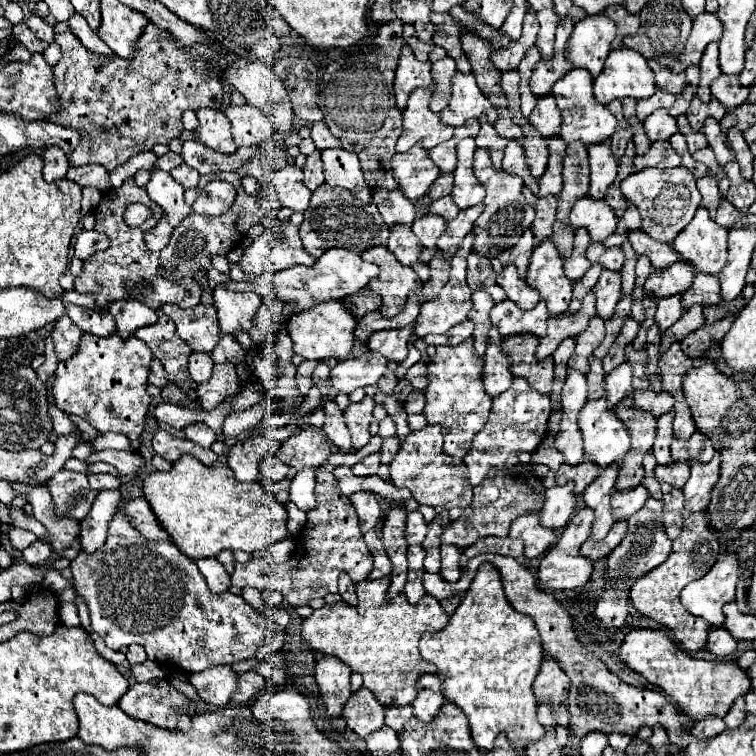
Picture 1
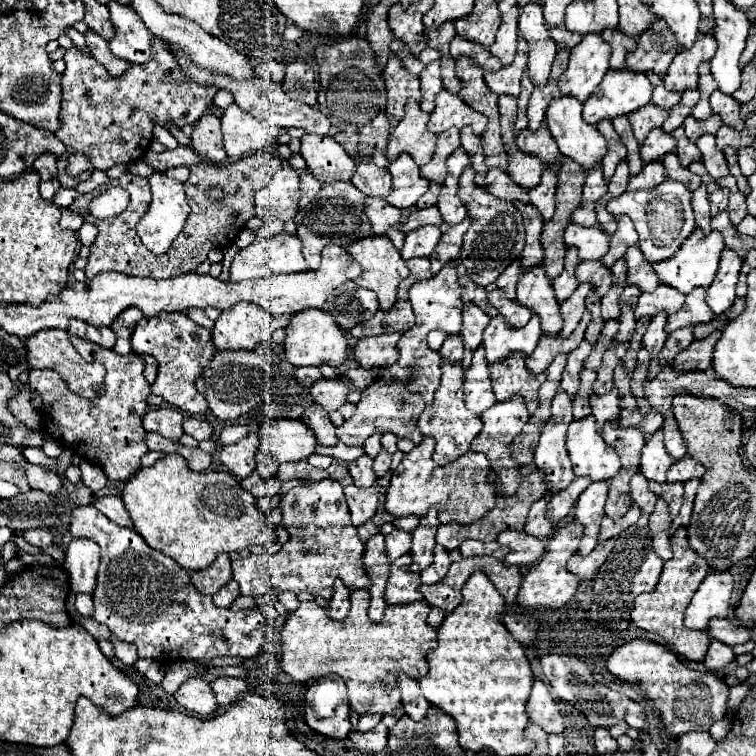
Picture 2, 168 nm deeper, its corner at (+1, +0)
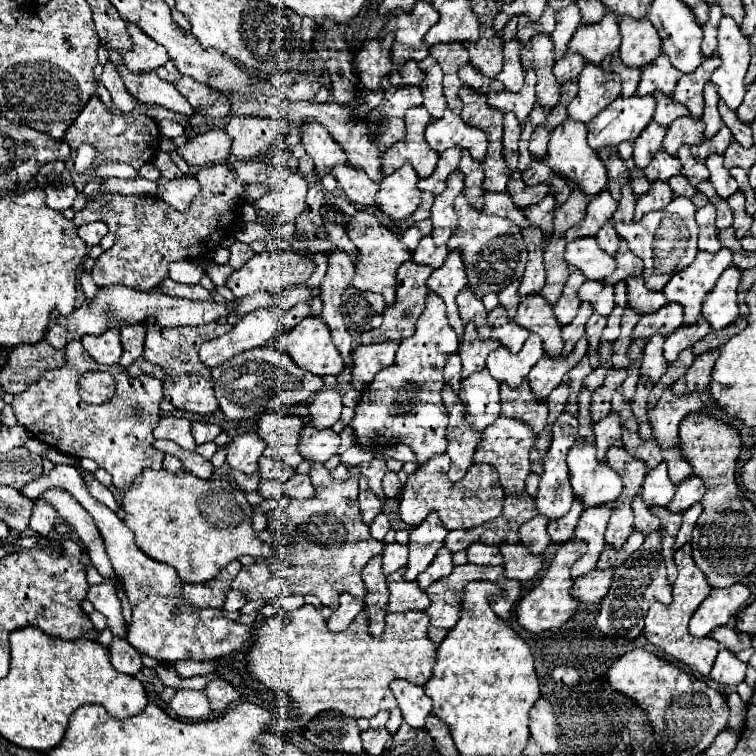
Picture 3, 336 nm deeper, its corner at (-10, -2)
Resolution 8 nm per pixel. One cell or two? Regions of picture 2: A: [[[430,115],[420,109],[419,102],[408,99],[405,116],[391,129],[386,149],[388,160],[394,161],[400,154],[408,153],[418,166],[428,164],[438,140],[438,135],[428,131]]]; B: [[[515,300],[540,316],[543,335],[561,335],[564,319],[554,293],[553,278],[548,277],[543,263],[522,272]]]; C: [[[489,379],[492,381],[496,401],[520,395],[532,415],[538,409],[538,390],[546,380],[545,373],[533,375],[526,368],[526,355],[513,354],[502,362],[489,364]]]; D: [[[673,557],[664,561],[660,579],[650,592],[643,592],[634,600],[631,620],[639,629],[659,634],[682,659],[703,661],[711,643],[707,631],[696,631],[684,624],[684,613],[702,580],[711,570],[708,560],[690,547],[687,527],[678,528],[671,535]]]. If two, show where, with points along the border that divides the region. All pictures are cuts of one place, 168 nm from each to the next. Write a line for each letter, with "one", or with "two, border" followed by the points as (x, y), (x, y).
A: one
B: one
C: one
D: one

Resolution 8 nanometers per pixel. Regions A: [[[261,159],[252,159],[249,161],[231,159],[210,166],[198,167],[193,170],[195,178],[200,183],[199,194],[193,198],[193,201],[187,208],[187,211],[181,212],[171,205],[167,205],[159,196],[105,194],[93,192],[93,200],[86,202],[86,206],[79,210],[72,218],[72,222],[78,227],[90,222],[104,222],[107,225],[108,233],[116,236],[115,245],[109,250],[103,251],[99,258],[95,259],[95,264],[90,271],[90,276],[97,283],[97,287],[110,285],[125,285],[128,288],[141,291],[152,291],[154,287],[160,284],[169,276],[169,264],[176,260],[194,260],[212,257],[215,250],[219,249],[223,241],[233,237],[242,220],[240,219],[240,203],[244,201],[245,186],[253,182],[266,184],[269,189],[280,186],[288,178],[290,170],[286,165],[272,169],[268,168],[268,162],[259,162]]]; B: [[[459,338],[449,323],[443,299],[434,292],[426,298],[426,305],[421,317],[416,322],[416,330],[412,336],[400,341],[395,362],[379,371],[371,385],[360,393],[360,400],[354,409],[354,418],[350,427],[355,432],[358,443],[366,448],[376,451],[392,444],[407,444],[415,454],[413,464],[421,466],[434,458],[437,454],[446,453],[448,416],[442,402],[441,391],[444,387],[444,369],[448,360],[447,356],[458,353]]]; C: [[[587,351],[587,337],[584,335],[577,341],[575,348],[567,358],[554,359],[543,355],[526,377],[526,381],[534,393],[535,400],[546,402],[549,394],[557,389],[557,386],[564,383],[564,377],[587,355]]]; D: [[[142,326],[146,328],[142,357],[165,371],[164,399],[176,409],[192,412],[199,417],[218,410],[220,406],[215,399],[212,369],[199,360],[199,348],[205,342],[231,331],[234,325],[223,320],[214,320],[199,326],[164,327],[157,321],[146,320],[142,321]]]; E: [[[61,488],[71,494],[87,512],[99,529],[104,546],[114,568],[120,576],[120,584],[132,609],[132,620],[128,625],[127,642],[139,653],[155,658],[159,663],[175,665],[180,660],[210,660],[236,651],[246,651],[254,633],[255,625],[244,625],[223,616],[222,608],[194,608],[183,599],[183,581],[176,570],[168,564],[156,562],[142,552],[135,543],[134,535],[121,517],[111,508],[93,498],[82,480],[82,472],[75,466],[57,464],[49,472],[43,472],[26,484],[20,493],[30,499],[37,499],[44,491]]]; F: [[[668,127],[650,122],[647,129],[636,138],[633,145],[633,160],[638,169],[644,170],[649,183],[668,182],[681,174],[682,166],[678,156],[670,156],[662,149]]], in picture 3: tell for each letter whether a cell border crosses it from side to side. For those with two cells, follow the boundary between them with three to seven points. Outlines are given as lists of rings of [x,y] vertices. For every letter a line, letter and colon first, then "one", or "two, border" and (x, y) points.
A: one
B: one
C: one
D: one
E: one
F: two, border (661, 149), (653, 155), (644, 170)

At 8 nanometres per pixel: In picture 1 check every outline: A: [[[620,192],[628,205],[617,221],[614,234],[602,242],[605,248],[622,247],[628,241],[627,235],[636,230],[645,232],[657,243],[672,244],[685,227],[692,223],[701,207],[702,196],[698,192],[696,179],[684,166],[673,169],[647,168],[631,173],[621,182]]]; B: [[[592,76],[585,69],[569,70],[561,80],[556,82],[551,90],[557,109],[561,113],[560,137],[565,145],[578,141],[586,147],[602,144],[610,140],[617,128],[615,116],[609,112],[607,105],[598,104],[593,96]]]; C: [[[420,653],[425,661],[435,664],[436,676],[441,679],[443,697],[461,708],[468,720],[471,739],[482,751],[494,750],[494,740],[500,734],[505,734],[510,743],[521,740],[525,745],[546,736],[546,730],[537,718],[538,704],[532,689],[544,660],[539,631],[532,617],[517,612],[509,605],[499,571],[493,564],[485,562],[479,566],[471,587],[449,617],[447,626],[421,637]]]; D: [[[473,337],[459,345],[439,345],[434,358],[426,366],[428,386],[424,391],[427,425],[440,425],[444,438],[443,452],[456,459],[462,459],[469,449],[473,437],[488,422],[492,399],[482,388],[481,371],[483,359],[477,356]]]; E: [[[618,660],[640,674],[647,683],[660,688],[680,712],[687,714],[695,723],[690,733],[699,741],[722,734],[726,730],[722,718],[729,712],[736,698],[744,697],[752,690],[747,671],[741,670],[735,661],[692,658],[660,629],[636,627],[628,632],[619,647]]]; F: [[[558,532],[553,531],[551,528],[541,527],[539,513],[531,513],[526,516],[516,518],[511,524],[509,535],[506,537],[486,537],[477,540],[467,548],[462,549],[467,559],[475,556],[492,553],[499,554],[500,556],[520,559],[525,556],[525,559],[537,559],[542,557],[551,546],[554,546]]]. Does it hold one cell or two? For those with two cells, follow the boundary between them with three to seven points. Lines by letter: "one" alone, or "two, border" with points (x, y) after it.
A: two, border (628, 204), (632, 204), (639, 212), (640, 229)
B: one
C: one
D: one
E: two, border (721, 719), (717, 715), (708, 715), (695, 723)
F: two, border (508, 535), (521, 540), (523, 546), (522, 553), (524, 555)

